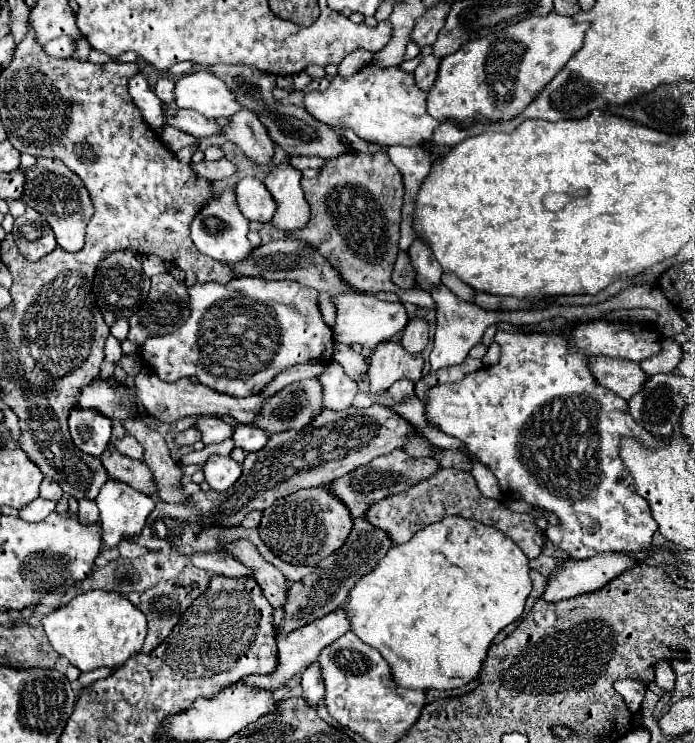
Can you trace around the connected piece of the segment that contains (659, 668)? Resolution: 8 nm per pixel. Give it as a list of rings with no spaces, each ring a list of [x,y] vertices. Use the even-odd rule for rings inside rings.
[[[669,661],[655,663],[655,683],[665,691],[673,691],[673,681],[675,681],[675,671],[671,669]]]

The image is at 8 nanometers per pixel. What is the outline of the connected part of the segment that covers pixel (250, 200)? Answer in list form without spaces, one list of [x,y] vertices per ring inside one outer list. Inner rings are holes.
[[[253,177],[243,179],[235,187],[235,193],[237,193],[237,205],[249,221],[267,223],[273,217],[275,201],[271,193],[267,191],[267,187],[263,185],[263,181],[253,179]]]

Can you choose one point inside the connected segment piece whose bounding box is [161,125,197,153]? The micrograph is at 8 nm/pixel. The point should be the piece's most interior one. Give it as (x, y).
(173, 139)

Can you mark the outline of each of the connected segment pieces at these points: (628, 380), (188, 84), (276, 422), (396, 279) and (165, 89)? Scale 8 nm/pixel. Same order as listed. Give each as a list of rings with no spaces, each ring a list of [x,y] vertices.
[[[591,359],[591,371],[603,387],[615,391],[625,401],[637,395],[649,379],[639,363],[625,359]]]
[[[197,71],[177,79],[175,103],[183,109],[193,109],[209,119],[231,117],[241,109],[227,85],[209,71]]]
[[[317,377],[287,385],[263,401],[263,415],[259,415],[259,419],[255,419],[251,425],[267,433],[307,427],[307,423],[311,423],[311,419],[325,409],[321,389],[323,387],[319,387]]]
[[[399,251],[392,274],[392,281],[402,289],[410,289],[415,286],[415,272],[407,254],[408,252]]]
[[[159,79],[155,83],[153,91],[161,101],[171,101],[173,99],[173,81],[171,79]]]

